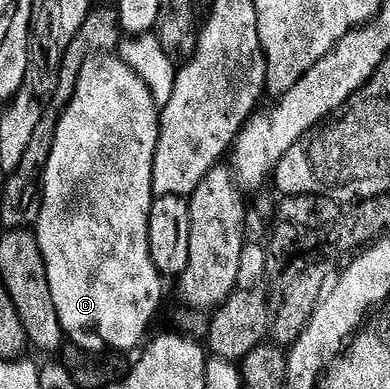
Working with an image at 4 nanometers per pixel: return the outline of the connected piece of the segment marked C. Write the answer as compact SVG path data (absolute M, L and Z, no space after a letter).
M118 54L89 56L85 65L81 65L75 92L53 137L49 165L43 174L43 204L33 228L41 245L41 257L45 257L49 293L53 293L53 305L57 305L57 317L64 332L71 336L92 331L103 342L100 344L119 353L138 348L148 338L147 330L163 299L165 279L149 253L149 213L156 196L153 157L159 140L159 112L145 81Z

